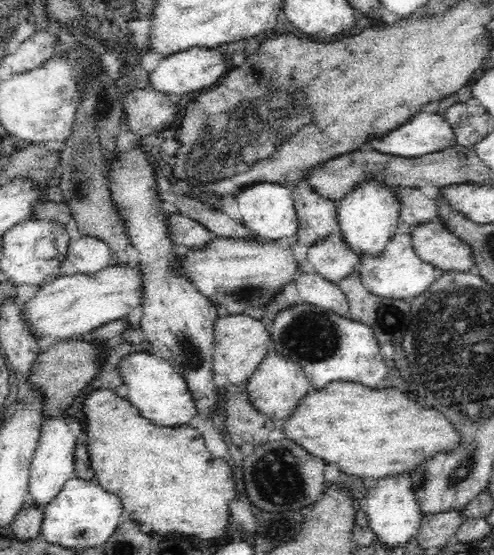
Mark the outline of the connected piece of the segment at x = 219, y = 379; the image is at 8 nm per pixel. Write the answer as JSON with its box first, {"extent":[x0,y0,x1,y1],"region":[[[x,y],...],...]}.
{"extent":[213,314,274,389],"region":[[[228,314],[215,318],[213,350],[213,382],[223,389],[228,384],[242,384],[252,376],[260,360],[264,358],[269,348],[274,346],[271,333],[260,320],[246,314]]]}

